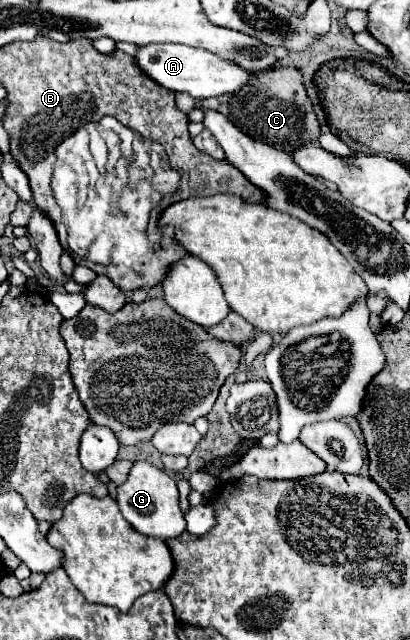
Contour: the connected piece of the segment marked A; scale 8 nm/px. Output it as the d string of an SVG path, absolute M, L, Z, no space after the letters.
M147 44L137 50L133 60L137 62L137 68L141 68L141 72L153 78L153 82L157 82L159 86L171 92L187 92L197 100L239 90L253 78L249 70L243 70L233 62L225 62L223 58L207 50L197 50L183 44Z

